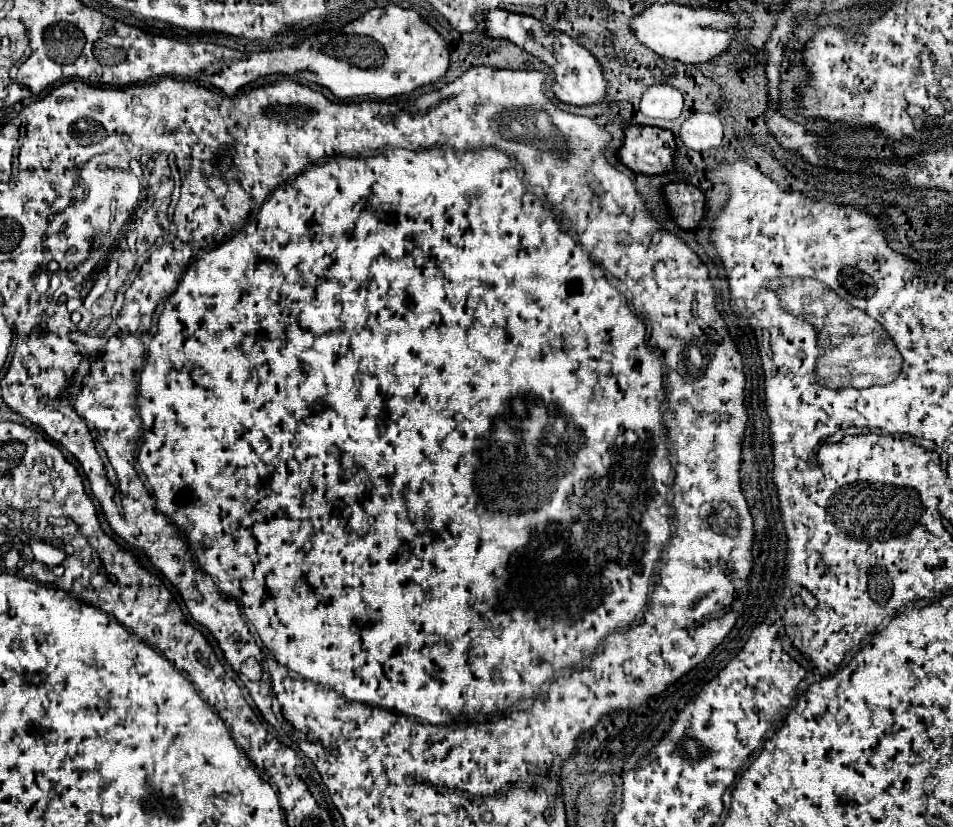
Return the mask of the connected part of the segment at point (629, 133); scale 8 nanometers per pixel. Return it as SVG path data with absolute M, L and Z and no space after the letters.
M630 124L624 128L624 144L616 152L620 162L636 174L664 174L674 170L676 142L664 128Z

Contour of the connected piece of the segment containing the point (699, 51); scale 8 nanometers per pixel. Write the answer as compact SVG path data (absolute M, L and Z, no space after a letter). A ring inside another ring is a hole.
M652 4L644 12L636 14L630 20L632 34L662 58L680 60L686 64L708 62L714 56L726 52L730 48L732 30L720 28L718 24L734 24L734 18L728 12L712 10L712 8L684 8L680 4Z

